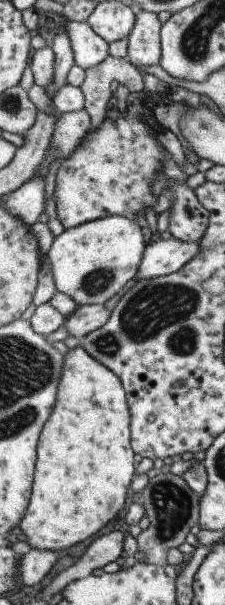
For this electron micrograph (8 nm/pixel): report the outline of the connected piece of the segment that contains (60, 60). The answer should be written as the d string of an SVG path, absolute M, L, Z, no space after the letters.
M67 32L57 35L51 46L54 50L53 85L44 89L51 99L51 106L54 106L52 98L60 88L68 83L66 78L73 65L75 65L75 61Z

